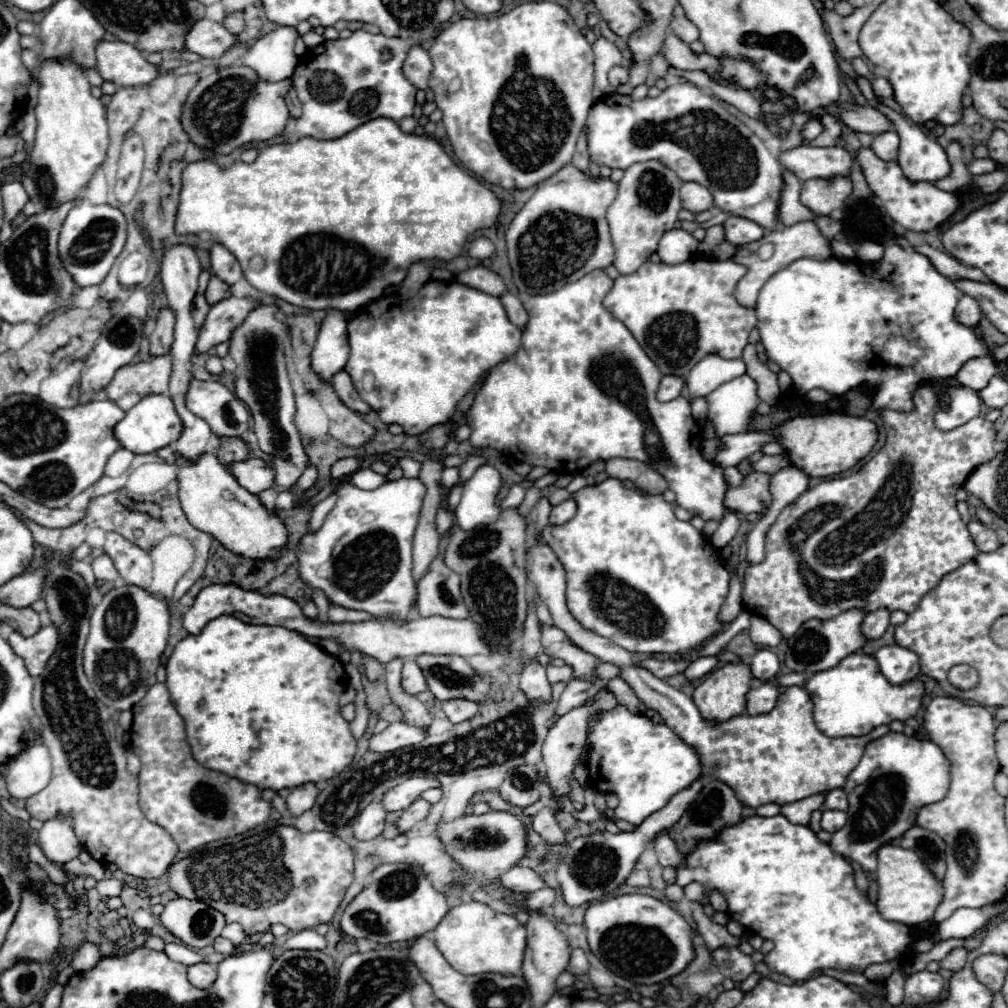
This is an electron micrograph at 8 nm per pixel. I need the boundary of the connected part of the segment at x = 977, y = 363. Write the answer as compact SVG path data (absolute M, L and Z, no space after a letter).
M983 356L983 358L973 358L969 360L957 374L957 380L967 386L973 388L975 392L979 392L981 388L985 388L985 384L993 378L993 372L997 372L997 364L993 364L991 358Z

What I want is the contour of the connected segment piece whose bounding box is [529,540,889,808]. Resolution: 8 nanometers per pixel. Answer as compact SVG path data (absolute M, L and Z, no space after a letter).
M535 540L529 550L529 578L537 596L549 608L553 624L561 628L581 650L597 656L601 662L615 664L621 672L621 678L633 688L639 700L647 708L657 710L661 714L661 720L697 750L701 758L701 772L731 786L737 798L751 808L767 802L783 806L819 792L841 788L849 772L859 764L865 746L871 740L881 738L889 732L889 726L879 726L867 736L825 736L815 728L811 716L813 702L801 686L785 688L785 692L777 700L777 706L769 714L741 714L727 722L705 720L701 718L701 712L689 696L685 696L681 690L671 688L665 680L655 678L647 668L639 666L629 650L613 644L611 640L605 640L605 636L585 632L585 628L581 628L581 624L577 624L577 620L569 616L569 608L565 608L565 568L561 568L557 554L543 540Z

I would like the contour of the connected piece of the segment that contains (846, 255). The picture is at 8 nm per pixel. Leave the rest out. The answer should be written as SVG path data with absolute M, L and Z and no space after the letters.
M831 240L829 246L831 246L835 258L839 258L839 260L855 260L855 250L853 250L853 246L849 242Z

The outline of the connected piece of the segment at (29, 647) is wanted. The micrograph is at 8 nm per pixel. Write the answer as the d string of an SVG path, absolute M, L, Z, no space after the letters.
M43 626L35 636L25 638L19 632L9 634L9 644L17 652L29 670L31 676L39 676L45 670L47 660L57 646L57 630L53 626Z

